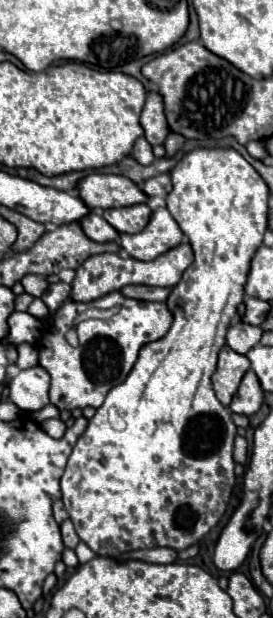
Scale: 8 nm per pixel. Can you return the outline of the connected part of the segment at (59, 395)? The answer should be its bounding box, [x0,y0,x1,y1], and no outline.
[40,292,172,410]

